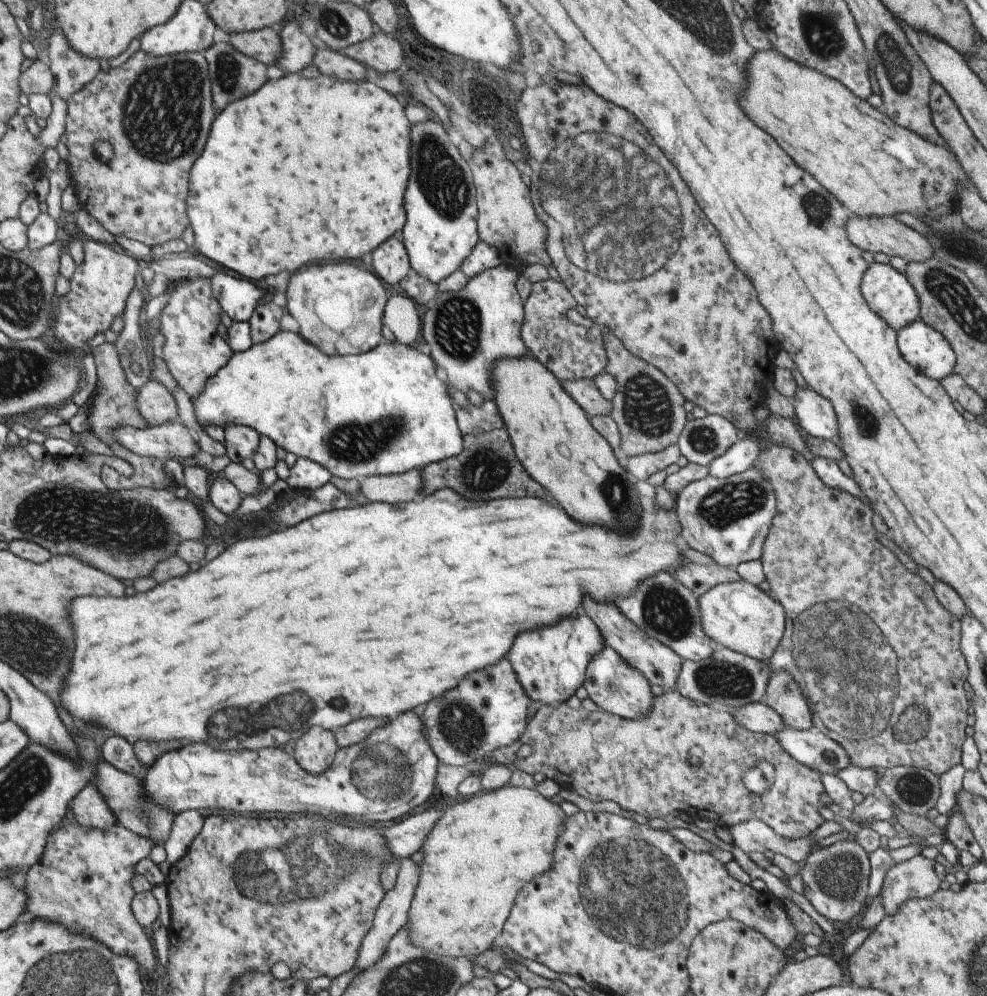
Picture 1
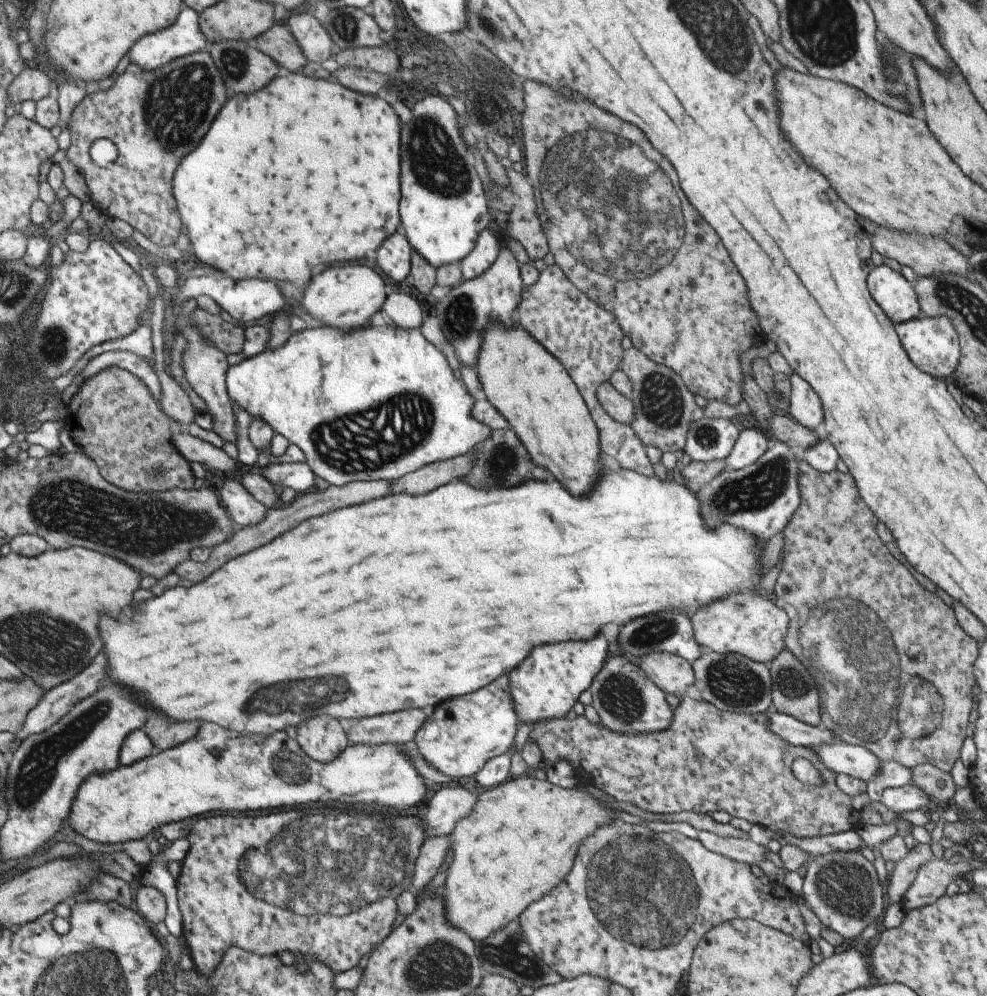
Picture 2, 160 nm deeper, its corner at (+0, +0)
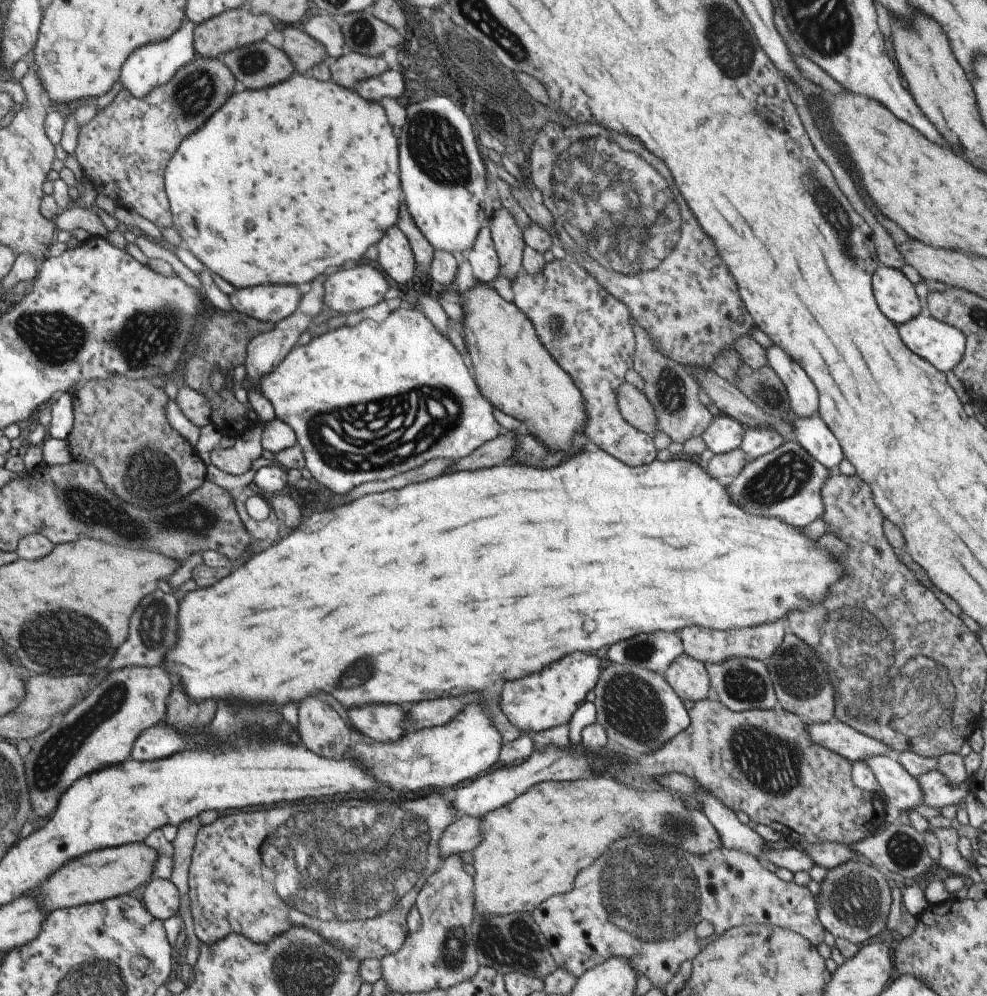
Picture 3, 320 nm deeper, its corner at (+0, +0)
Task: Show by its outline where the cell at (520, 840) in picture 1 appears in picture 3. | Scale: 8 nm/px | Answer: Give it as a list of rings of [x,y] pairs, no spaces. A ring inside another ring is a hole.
[[[603,772],[601,776],[587,777],[585,779],[575,779],[572,781],[545,781],[534,784],[522,795],[519,795],[507,804],[497,807],[496,809],[489,811],[485,816],[482,816],[480,827],[482,828],[483,840],[479,843],[479,846],[476,846],[471,851],[473,856],[473,863],[471,865],[475,869],[475,875],[472,877],[475,915],[506,915],[523,911],[531,914],[533,910],[550,896],[562,895],[569,892],[572,889],[573,881],[576,878],[577,873],[582,869],[587,868],[589,864],[593,864],[593,862],[603,854],[603,850],[607,850],[617,838],[627,836],[627,834],[629,834],[629,836],[637,834],[639,836],[649,837],[657,843],[662,843],[663,845],[670,847],[679,847],[692,855],[704,855],[721,846],[717,831],[713,828],[713,825],[707,818],[705,818],[705,815],[701,813],[699,809],[688,809],[684,805],[684,800],[681,797],[678,797],[674,791],[666,791],[665,789],[635,789],[615,780],[614,776],[607,772]]]

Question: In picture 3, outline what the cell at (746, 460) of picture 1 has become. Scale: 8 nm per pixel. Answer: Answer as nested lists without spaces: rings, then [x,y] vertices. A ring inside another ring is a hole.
[[[759,425],[744,429],[740,448],[747,455],[748,460],[752,461],[775,450],[783,442],[784,438],[771,427]]]

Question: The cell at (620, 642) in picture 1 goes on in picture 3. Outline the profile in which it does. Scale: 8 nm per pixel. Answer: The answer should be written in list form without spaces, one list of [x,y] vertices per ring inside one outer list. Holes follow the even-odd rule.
[[[685,654],[669,663],[662,675],[681,700],[696,703],[710,697],[709,675],[704,664]]]

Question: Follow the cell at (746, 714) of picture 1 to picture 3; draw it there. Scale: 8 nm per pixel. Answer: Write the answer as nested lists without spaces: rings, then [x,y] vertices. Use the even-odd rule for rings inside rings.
[[[837,720],[808,724],[806,731],[815,744],[831,749],[850,762],[864,761],[879,755],[893,755],[893,748],[883,741],[865,736]]]

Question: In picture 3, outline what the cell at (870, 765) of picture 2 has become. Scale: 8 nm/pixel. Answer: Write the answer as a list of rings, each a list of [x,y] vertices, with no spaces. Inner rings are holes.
[[[879,755],[864,760],[874,772],[880,790],[887,796],[884,805],[884,820],[892,823],[901,812],[908,813],[913,806],[922,804],[922,790],[894,755]]]

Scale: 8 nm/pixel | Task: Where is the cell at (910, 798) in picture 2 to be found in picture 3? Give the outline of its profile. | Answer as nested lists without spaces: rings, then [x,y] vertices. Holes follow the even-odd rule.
[[[935,769],[916,779],[922,790],[922,804],[927,806],[945,807],[963,802],[967,793],[971,792],[969,778],[965,778],[959,784],[953,784],[944,774]]]

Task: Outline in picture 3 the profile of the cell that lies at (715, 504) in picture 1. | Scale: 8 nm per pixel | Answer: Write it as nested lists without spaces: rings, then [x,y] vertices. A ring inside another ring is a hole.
[[[786,441],[771,452],[745,463],[735,478],[727,481],[732,501],[759,516],[773,516],[793,526],[807,526],[822,516],[821,487],[832,470],[815,460],[797,441]]]

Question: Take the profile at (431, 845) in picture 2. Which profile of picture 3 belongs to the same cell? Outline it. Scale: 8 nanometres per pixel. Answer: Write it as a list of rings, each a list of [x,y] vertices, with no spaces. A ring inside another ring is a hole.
[[[461,815],[442,832],[438,840],[440,859],[452,854],[472,851],[483,840],[480,822],[482,817]]]

